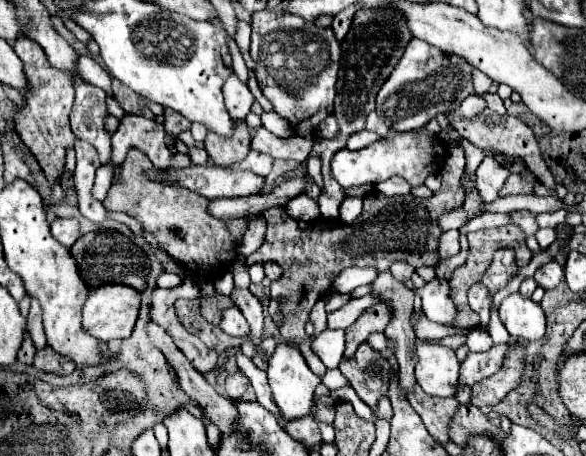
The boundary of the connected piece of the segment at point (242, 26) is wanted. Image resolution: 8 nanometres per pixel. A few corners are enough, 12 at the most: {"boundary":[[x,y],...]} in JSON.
{"boundary":[[239,20],[235,41],[247,67],[255,71],[250,57],[251,25]]}

